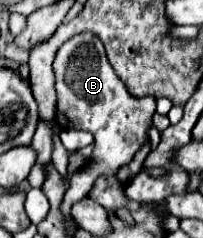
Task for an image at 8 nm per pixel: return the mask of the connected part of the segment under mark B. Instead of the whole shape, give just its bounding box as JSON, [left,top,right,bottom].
[53,33,155,220]

